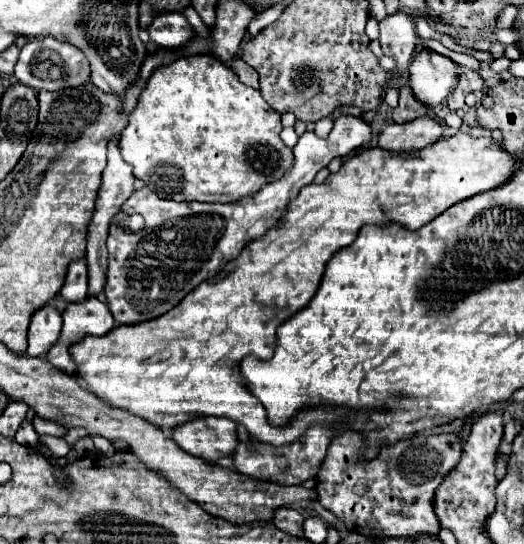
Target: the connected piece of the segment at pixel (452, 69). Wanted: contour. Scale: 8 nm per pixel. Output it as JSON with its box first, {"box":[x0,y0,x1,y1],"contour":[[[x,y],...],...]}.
{"box":[409,50,457,108],"contour":[[[433,50],[419,52],[409,66],[409,86],[417,102],[427,108],[439,106],[457,82],[457,64]]]}

